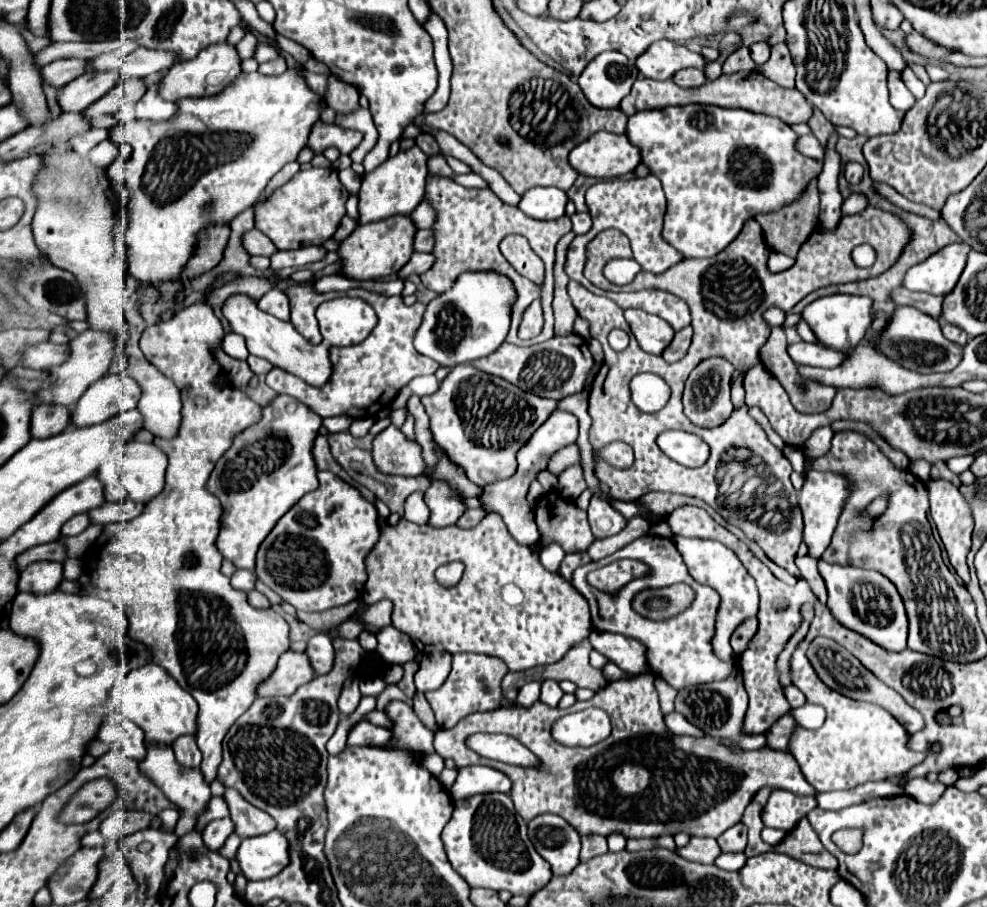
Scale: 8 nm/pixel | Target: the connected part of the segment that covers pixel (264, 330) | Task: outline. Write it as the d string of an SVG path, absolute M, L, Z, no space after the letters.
M244 294L230 296L222 308L222 314L228 318L232 332L246 338L250 354L266 358L272 366L278 366L292 376L298 376L300 380L304 380L306 384L310 384L314 388L322 388L330 380L332 362L328 356L328 348L324 348L322 344L310 344L308 340L304 340L304 336L300 336L290 322L264 314L262 310L258 310L258 306L252 298L248 298Z

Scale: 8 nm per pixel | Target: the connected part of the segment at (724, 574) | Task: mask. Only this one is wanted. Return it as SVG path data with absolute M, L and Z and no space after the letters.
M676 538L676 548L680 550L684 564L688 566L688 572L696 582L714 588L720 594L720 606L718 606L718 618L716 618L716 634L712 640L714 654L724 662L734 662L736 654L730 646L730 636L738 628L740 622L752 618L758 614L758 602L760 596L756 592L756 582L746 572L746 568L740 564L738 556L726 548L720 542L714 540L698 540L698 538Z

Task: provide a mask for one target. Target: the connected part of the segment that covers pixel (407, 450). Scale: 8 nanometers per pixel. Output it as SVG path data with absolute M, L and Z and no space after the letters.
M388 426L374 438L372 458L382 474L398 476L420 476L424 474L424 460L420 446L404 438L396 426Z

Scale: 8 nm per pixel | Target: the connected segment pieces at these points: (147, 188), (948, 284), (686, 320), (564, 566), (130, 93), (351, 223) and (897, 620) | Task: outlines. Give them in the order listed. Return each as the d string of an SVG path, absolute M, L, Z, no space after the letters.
M279 49L279 53L285 58L288 63L288 69L284 74L280 76L264 76L260 72L252 72L252 74L246 74L242 72L238 78L236 78L236 84L228 86L220 96L210 96L210 98L184 98L178 104L178 114L168 120L168 122L150 122L150 120L130 120L130 122L124 122L116 128L110 130L110 136L116 144L130 144L132 146L132 156L130 158L124 158L122 162L122 156L116 158L116 162L108 168L108 178L112 180L112 184L120 184L120 182L126 182L128 188L130 188L130 228L126 232L126 244L128 244L128 268L130 268L130 274L140 278L140 280L146 280L148 284L154 284L158 280L176 280L180 278L182 270L184 270L184 264L190 256L190 252L193 251L196 243L196 232L200 232L202 228L208 228L212 224L228 224L236 214L240 214L242 210L250 208L252 204L258 202L260 194L264 192L268 180L288 162L294 162L298 152L308 144L308 136L310 136L310 130L312 126L320 120L320 112L322 108L326 106L326 102L316 96L316 92L312 92L304 80L304 74L302 74L302 64L296 62L292 56Z
M964 242L948 244L948 248L942 248L940 252L928 256L928 260L912 266L904 274L902 286L908 290L938 294L938 296L952 292L964 270L968 252L970 246Z
M646 290L644 294L602 294L610 300L614 300L620 308L640 308L644 312L656 314L660 318L664 318L674 330L682 330L690 324L690 308L684 300L680 300L678 296L660 290L652 292Z
M574 552L574 554L566 554L566 558L562 560L560 568L558 568L558 574L562 574L566 580L572 578L572 572L582 566L582 564L588 564L590 562L590 556L586 552Z
M124 78L122 82L118 82L118 86L112 92L108 92L98 102L94 102L88 110L84 110L84 114L88 116L88 120L92 122L94 128L104 128L104 120L100 122L100 118L104 118L108 114L116 114L120 122L130 120L134 114L134 106L144 96L144 92L146 92L144 78L140 78L140 80Z
M348 214L344 216L344 220L340 222L340 228L336 230L336 234L334 234L334 238L336 240L344 240L344 238L348 238L350 234L352 234L352 230L356 228L356 220L354 218L350 218Z
M818 560L818 572L828 588L828 608L834 618L840 620L846 628L870 638L872 642L884 646L890 652L900 652L906 648L908 636L908 616L902 602L902 596L896 592L896 586L876 570L862 570L852 566L830 564Z

